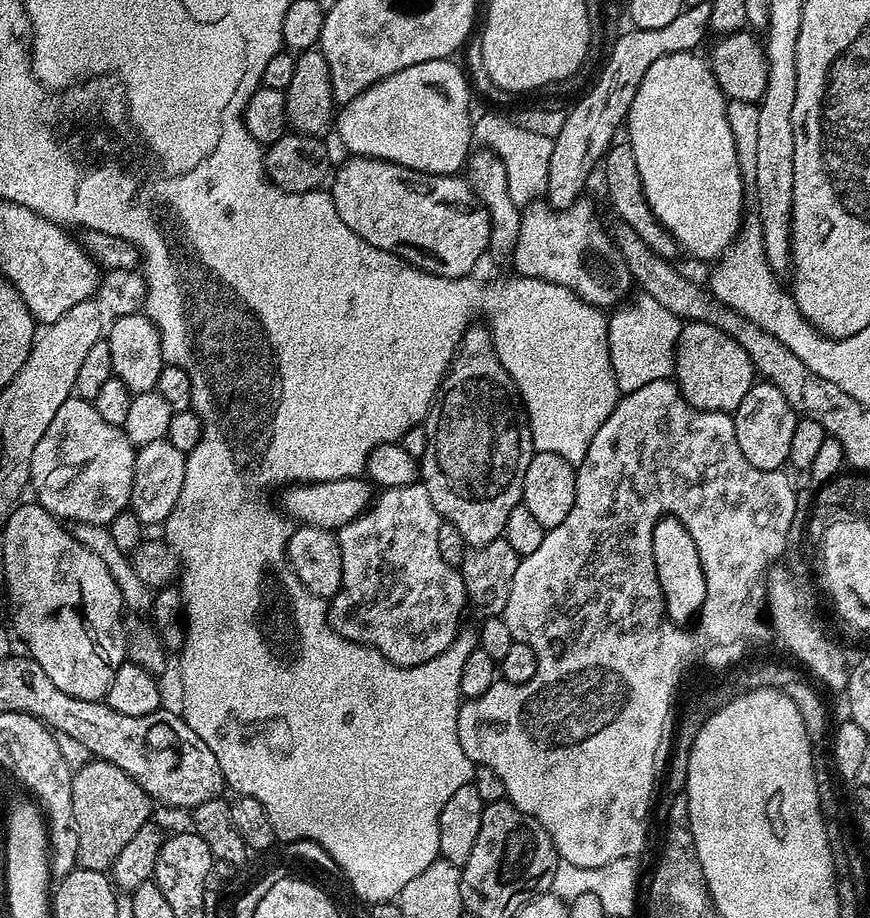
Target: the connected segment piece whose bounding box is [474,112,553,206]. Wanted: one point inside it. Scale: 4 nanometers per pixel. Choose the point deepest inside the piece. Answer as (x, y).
(526, 156)

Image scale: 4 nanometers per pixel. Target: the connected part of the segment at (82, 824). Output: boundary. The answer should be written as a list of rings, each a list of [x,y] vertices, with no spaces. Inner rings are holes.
[[[89,759],[87,764],[75,769],[72,777],[74,794],[74,822],[78,830],[77,865],[86,870],[107,873],[113,867],[126,847],[126,842],[142,830],[142,826],[153,819],[154,802],[118,766],[105,760]]]

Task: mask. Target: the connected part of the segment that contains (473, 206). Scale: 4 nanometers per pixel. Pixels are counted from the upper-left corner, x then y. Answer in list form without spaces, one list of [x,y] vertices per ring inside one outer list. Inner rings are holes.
[[[352,156],[337,172],[335,169],[330,180],[330,191],[338,218],[342,218],[342,222],[346,222],[358,238],[370,242],[370,246],[394,253],[432,275],[458,278],[471,275],[478,260],[487,253],[492,233],[488,211],[467,179],[459,175],[439,176],[389,160],[376,160],[372,156]]]

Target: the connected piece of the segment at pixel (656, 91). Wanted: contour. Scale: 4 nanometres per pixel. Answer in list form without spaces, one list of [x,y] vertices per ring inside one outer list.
[[[695,51],[666,54],[658,58],[656,62],[647,70],[645,77],[634,95],[633,104],[629,106],[628,117],[626,119],[626,130],[628,128],[627,143],[632,145],[634,158],[638,162],[638,174],[642,178],[644,193],[648,199],[650,210],[658,218],[658,222],[665,230],[675,238],[677,245],[684,248],[692,256],[697,256],[700,260],[715,261],[732,244],[732,239],[740,229],[744,212],[744,187],[746,181],[744,175],[740,173],[738,166],[738,154],[734,150],[734,134],[730,134],[730,122],[726,122],[726,97],[724,91],[718,86],[714,78],[709,61],[698,56]]]

